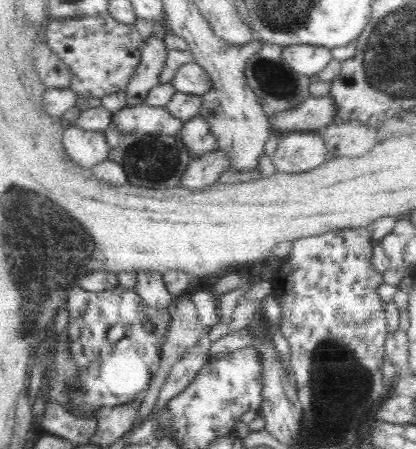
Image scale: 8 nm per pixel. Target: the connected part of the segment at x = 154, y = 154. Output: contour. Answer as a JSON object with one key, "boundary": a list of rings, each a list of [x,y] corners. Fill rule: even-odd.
{"boundary":[[[113,122],[103,132],[109,146],[109,160],[124,166],[126,182],[133,186],[149,188],[148,182],[152,178],[152,182],[160,182],[160,186],[176,187],[178,186],[178,180],[184,177],[184,172],[193,159],[190,151],[178,139],[178,136],[160,133],[122,134],[115,128]],[[150,172],[154,176],[150,176]]]}

